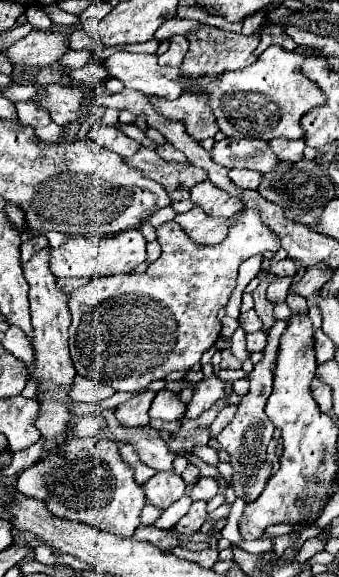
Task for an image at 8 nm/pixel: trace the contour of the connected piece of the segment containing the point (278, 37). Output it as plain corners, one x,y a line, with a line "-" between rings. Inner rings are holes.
275,24
263,26
263,28
259,30
259,36
261,36
261,40
259,40
259,46
257,46
257,50
255,50
257,56
259,56
265,48
269,48
271,44
279,44
283,50
289,50
289,52
297,48
297,44
293,42
293,38
287,36
285,30
283,30
281,26
275,26

